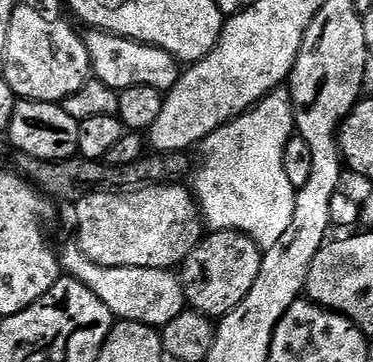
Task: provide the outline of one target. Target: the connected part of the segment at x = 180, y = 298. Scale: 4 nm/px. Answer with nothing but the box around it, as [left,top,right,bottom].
[61,243,188,327]

